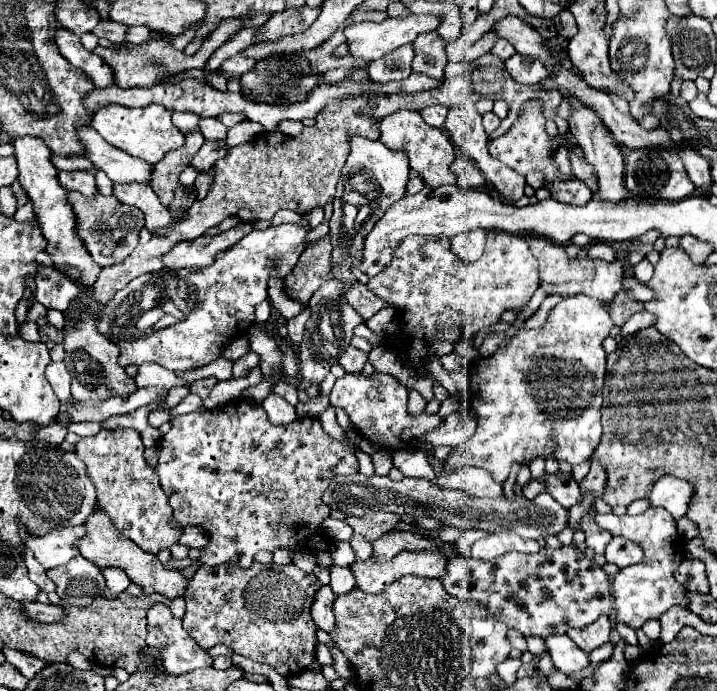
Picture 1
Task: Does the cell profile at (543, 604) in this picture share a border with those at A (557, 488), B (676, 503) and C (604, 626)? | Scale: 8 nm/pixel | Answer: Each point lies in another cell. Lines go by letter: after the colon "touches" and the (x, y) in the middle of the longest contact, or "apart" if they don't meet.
A: apart
B: apart
C: touches (586, 624)

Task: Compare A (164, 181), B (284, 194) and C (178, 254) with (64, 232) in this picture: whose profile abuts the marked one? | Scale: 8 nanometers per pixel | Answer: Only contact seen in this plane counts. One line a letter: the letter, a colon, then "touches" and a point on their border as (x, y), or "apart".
A: apart
B: touches (96, 280)
C: apart

